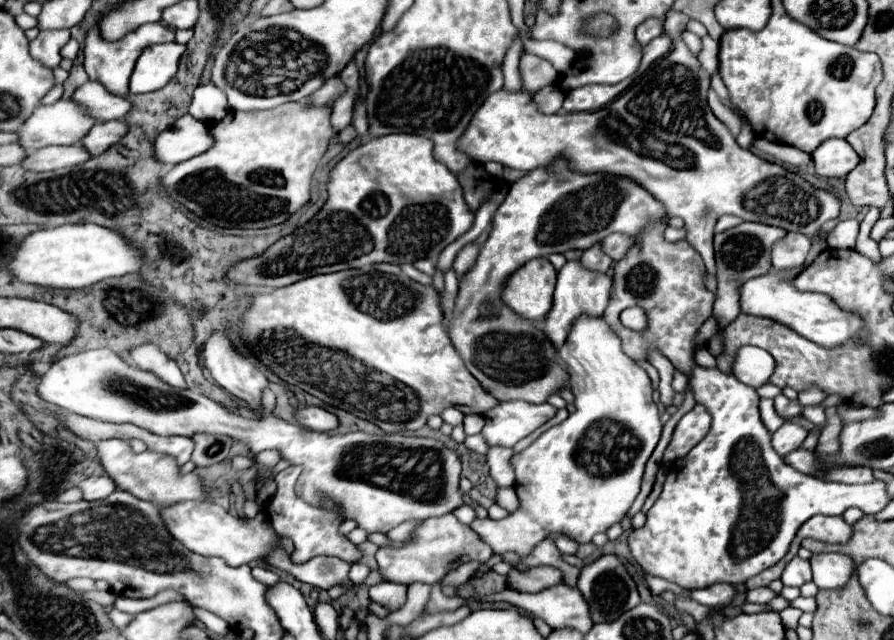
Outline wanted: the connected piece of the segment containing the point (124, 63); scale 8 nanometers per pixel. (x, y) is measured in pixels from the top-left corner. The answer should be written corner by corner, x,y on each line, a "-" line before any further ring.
150,23
150,25
142,25
142,29
126,35
122,41
110,43
104,41
98,35
98,29
94,27
88,37
86,37
86,47
84,47
84,67
86,73
90,77
90,81
100,81
102,85
106,85
106,89
110,89
110,93
118,93
118,95
126,95
128,93
128,79
132,75
132,69
136,65
136,59
140,57
140,53
144,51
144,47
156,45
156,43
168,43
174,39
174,31
164,27
162,23

